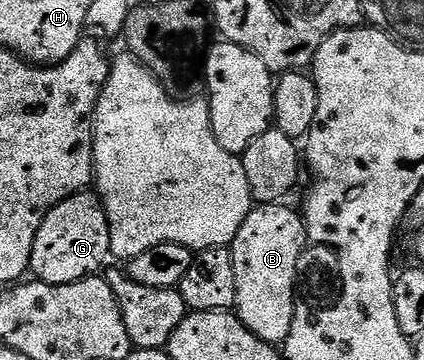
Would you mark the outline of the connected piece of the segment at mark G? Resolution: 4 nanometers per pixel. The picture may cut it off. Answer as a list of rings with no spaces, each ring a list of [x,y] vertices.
[[[84,192],[61,200],[45,216],[41,228],[37,228],[37,240],[33,240],[30,273],[50,286],[73,284],[98,275],[110,258],[111,229],[107,213],[98,193]]]

